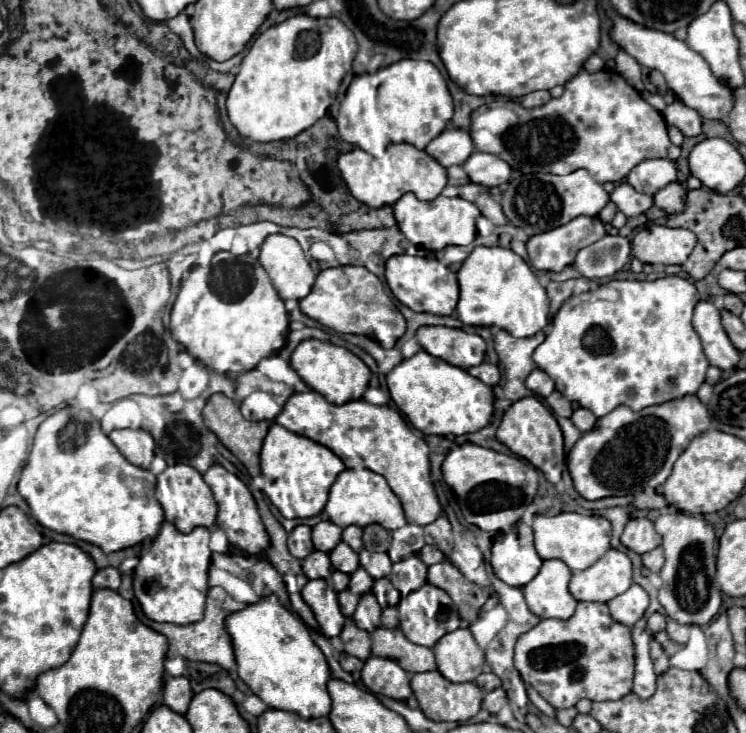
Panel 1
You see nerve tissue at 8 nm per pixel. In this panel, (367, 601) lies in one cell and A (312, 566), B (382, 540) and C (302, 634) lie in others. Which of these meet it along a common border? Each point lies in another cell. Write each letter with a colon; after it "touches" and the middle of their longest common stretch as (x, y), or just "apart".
A: apart
B: apart
C: apart

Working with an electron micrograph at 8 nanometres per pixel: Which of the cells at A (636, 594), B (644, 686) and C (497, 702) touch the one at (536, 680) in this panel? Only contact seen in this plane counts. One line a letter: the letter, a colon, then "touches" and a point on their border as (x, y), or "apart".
A: touches (616, 620)
B: touches (634, 658)
C: apart

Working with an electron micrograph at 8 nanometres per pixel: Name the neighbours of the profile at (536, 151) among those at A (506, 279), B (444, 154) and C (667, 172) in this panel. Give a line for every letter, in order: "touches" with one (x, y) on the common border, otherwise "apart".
A: apart
B: touches (471, 140)
C: touches (641, 161)

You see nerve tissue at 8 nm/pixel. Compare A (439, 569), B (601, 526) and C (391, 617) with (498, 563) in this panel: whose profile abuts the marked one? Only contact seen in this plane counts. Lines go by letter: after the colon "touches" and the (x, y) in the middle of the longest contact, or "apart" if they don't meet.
A: apart
B: touches (533, 544)
C: apart

